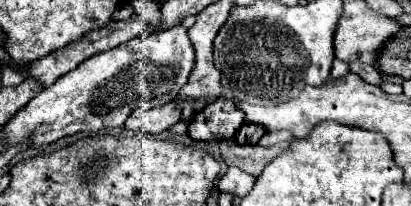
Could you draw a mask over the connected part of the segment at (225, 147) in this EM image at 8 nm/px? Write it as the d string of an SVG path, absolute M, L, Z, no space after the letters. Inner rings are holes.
M224 139L224 141L220 141L220 155L228 167L240 167L248 175L258 177L262 173L262 169L288 147L290 147L290 143L260 147L260 145L240 145L232 139Z

